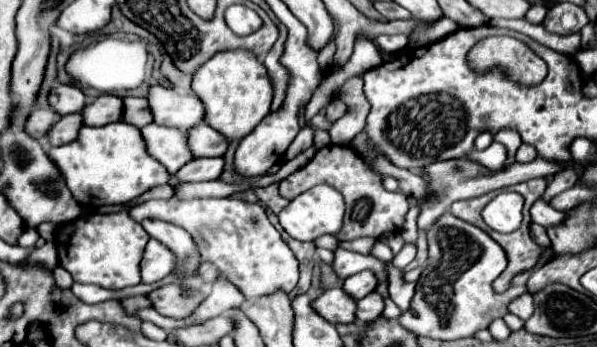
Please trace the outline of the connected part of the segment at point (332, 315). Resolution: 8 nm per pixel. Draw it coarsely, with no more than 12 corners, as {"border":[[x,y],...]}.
{"border":[[326,289],[312,301],[332,325],[356,319],[356,301],[342,289]]}

